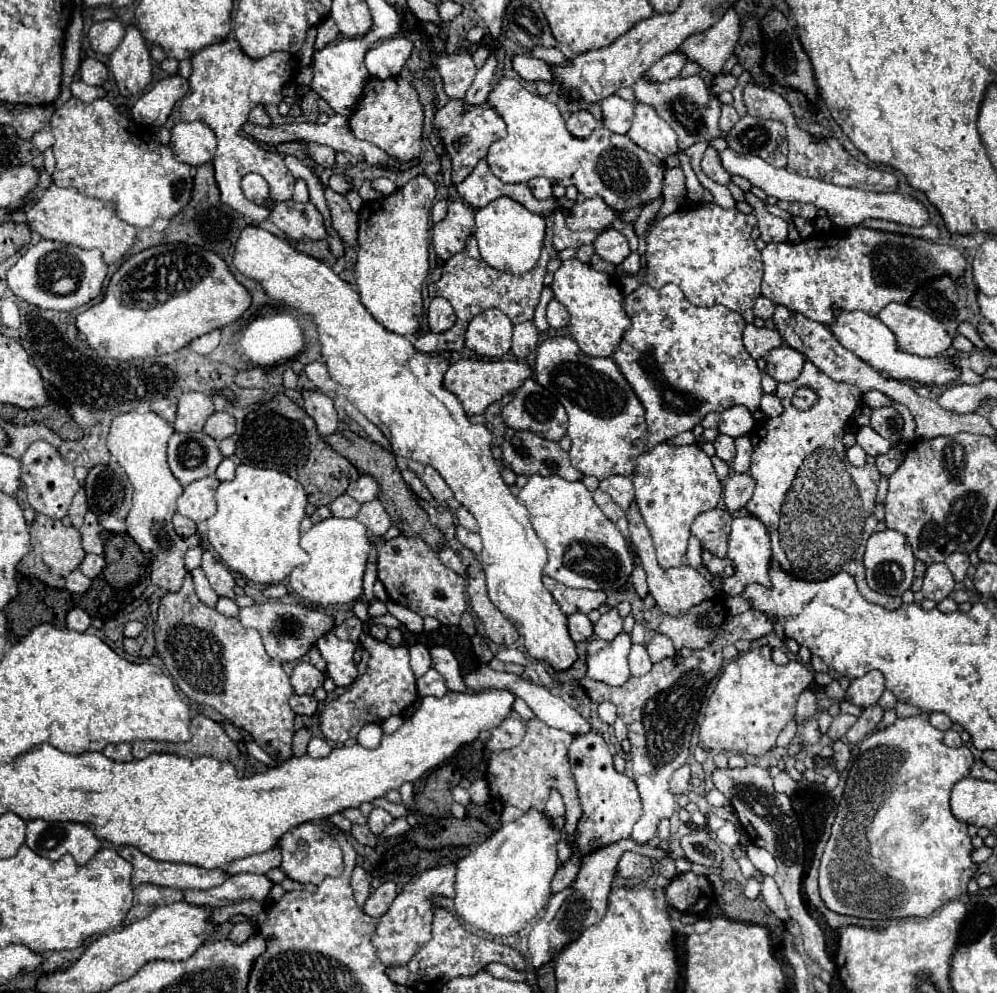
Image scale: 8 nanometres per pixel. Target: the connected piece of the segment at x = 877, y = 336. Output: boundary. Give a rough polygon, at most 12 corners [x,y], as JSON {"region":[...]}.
{"region":[[835,312],[833,336],[895,380],[945,386],[951,356],[921,358],[865,312]]}

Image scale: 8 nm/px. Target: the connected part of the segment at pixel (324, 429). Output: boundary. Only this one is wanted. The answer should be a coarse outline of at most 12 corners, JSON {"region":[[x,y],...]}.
{"region":[[303,392],[303,408],[321,436],[337,432],[339,418],[331,398]]}

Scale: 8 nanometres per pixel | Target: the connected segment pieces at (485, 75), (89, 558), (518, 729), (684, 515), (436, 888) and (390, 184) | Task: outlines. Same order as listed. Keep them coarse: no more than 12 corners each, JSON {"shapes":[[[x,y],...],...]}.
{"shapes":[[[491,48],[487,62],[479,68],[467,96],[469,104],[483,104],[493,88],[497,70]],[[87,554],[79,570],[95,578],[105,568],[103,556]],[[507,718],[487,742],[491,752],[519,746],[527,732],[525,722]],[[699,448],[635,462],[637,508],[661,568],[685,564],[691,522],[721,482]],[[455,866],[413,876],[371,944],[387,968],[431,940],[433,896],[455,896]],[[373,178],[371,186],[383,196],[393,194],[397,184],[389,178]]]}

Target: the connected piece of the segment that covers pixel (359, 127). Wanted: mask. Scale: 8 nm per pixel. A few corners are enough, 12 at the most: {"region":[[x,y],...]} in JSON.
{"region":[[371,78],[349,118],[359,140],[411,162],[423,108],[405,78]]}

